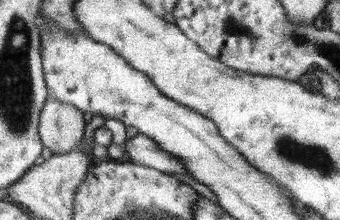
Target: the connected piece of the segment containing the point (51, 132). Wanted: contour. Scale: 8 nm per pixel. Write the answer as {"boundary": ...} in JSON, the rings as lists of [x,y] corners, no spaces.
{"boundary":[[[48,95],[42,111],[38,134],[43,146],[53,154],[66,154],[82,140],[86,120],[74,105],[62,103]]]}

